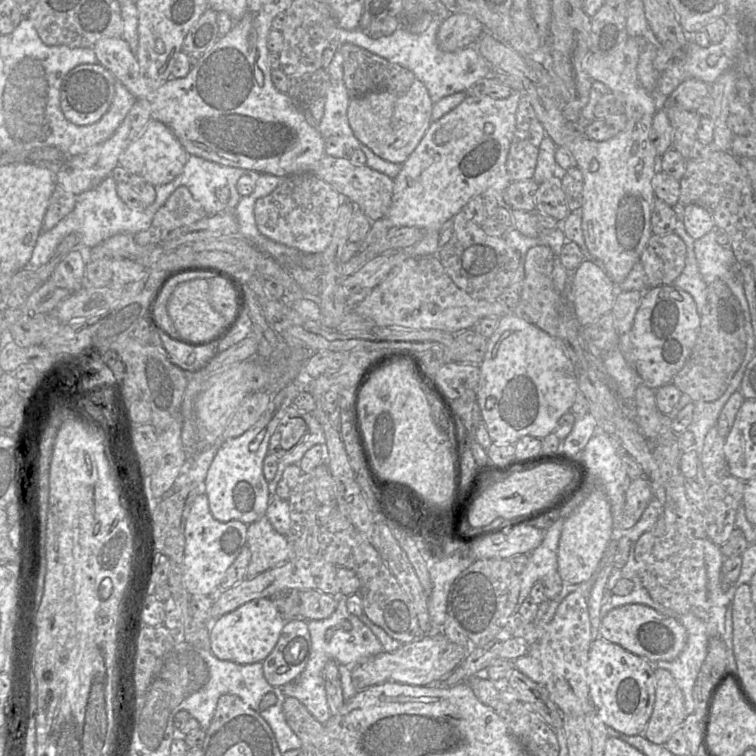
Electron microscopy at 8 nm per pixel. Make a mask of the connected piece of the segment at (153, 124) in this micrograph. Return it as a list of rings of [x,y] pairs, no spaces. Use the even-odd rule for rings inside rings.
[[[151,119],[139,137],[120,155],[118,166],[156,187],[178,177],[184,170],[188,156],[173,132],[163,123]]]

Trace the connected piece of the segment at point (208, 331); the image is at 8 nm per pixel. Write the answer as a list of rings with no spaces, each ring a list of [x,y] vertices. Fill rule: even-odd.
[[[202,278],[180,284],[168,302],[167,313],[178,335],[194,343],[213,339],[225,320],[212,306],[208,281]]]

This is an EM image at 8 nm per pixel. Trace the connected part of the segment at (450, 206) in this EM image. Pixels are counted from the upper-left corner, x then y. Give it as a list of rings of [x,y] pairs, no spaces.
[[[513,91],[504,99],[467,95],[456,108],[431,122],[418,146],[401,165],[385,217],[392,227],[414,226],[424,231],[423,238],[410,248],[412,255],[436,255],[443,225],[474,196],[494,195],[499,207],[510,212],[513,229],[530,238],[539,235],[537,212],[513,210],[503,199],[510,183],[506,160],[522,94],[522,91]]]

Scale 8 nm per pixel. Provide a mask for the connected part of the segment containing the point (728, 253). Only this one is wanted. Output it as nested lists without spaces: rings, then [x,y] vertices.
[[[714,229],[694,243],[700,273],[707,284],[717,280],[725,282],[740,300],[742,309],[746,313],[749,306],[735,254],[730,248],[721,246],[716,240],[716,235],[717,229]]]

